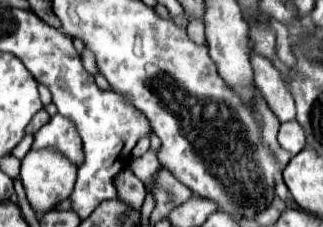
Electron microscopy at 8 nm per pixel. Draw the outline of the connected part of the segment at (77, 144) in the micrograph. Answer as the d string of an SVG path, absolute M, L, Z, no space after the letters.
M55 114L37 134L33 140L31 150L43 150L43 148L53 148L67 156L71 164L79 166L83 164L83 144L79 140L79 132L75 126L63 118L61 114Z

